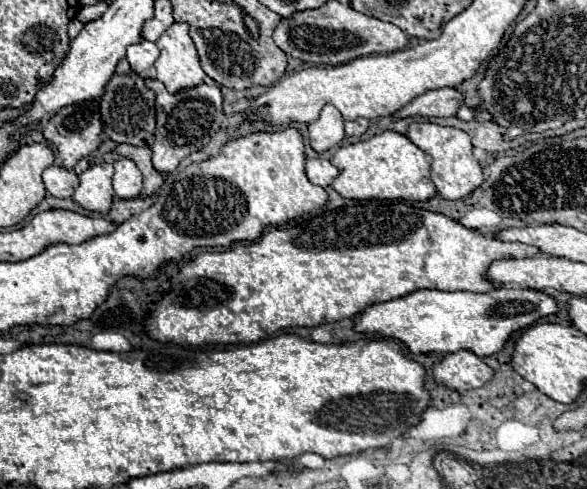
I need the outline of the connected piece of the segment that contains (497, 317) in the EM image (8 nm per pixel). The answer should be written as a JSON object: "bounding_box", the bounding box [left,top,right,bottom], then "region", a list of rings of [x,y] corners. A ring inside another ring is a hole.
{"bounding_box":[354,286,558,358],"region":[[[498,286],[484,294],[416,290],[408,296],[368,306],[354,318],[354,330],[394,338],[406,344],[412,354],[452,354],[470,350],[476,356],[486,358],[502,350],[512,332],[554,312],[558,312],[556,302],[546,292],[530,288]]]}

